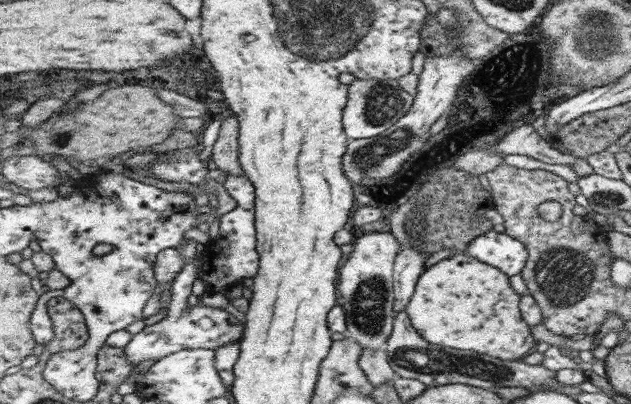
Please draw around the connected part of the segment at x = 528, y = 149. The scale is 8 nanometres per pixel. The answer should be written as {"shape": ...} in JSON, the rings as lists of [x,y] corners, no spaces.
{"shape":[[[531,123],[521,125],[503,136],[493,150],[499,154],[523,154],[549,164],[568,164],[579,177],[593,174],[593,166],[584,158],[565,154],[541,138]]]}

